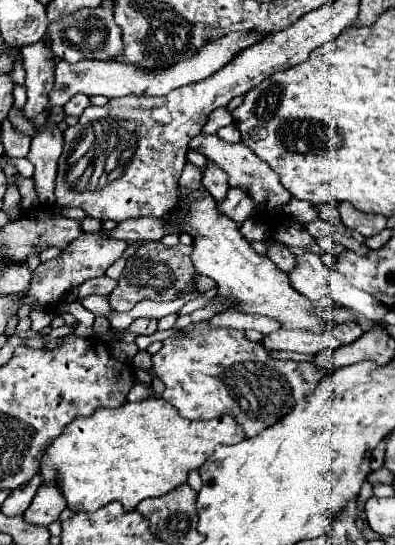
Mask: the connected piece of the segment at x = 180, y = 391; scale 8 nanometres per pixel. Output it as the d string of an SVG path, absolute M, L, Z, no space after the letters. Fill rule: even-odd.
M207 321L187 327L187 331L179 339L165 341L163 347L153 355L153 369L165 383L165 391L161 397L177 407L181 417L191 421L207 421L231 415L245 431L245 437L255 437L259 431L275 425L295 407L297 401L303 401L323 377L313 363L275 361L269 357L269 351L261 343L247 341L243 337L243 331L213 329L207 325Z

